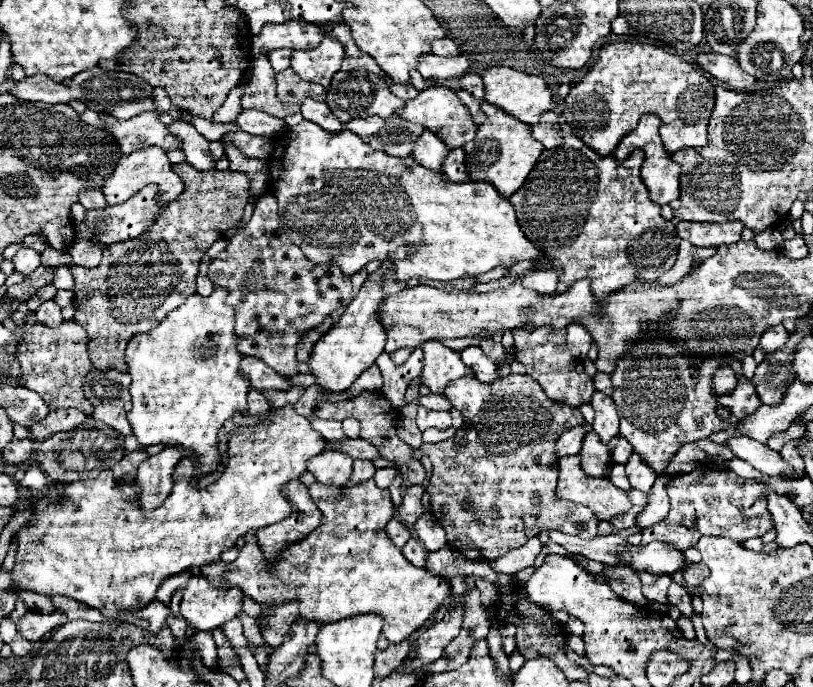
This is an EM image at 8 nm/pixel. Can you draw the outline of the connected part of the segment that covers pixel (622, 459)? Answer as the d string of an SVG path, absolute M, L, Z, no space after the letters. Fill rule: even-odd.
M624 437L618 439L618 445L616 445L616 449L612 451L612 459L614 459L616 463L626 463L626 461L630 459L630 443L628 443Z

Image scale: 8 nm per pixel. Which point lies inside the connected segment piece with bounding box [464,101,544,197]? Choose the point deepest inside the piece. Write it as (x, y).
(503, 152)

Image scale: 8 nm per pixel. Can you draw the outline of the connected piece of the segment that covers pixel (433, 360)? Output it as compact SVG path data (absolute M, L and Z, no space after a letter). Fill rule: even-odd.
M424 343L424 385L436 393L444 395L444 389L450 381L472 375L468 367L464 367L460 355L446 347L444 343Z

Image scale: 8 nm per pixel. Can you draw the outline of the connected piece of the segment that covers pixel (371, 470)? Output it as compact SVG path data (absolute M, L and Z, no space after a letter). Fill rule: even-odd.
M356 461L354 471L352 471L350 481L346 483L346 487L354 487L356 483L364 483L364 481L372 479L374 473L376 473L376 467L372 465L372 461Z

